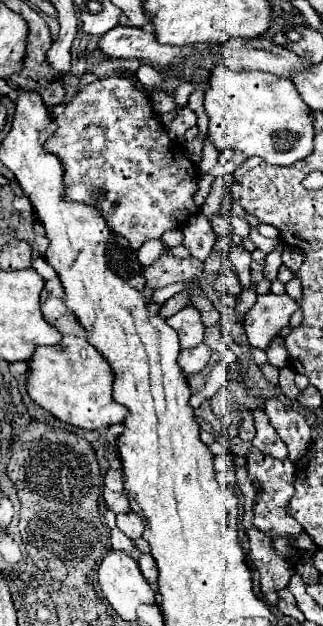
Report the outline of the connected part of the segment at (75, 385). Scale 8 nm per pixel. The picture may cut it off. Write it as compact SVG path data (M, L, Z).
M58 279L46 281L40 295L44 319L62 333L62 341L54 347L38 347L32 355L28 393L30 397L58 417L80 429L108 429L114 423L122 423L128 409L112 399L112 367L108 361L88 343L88 335L76 315L72 315L64 303L64 289Z

